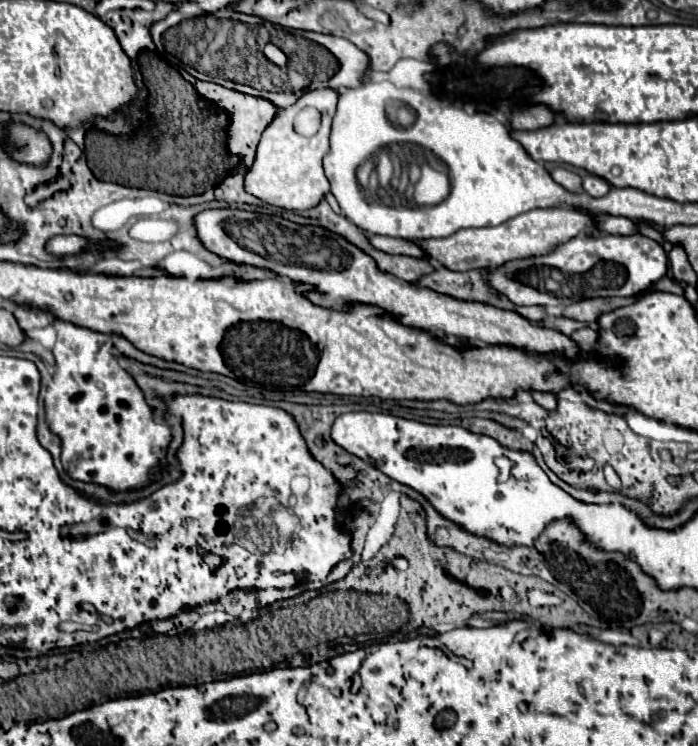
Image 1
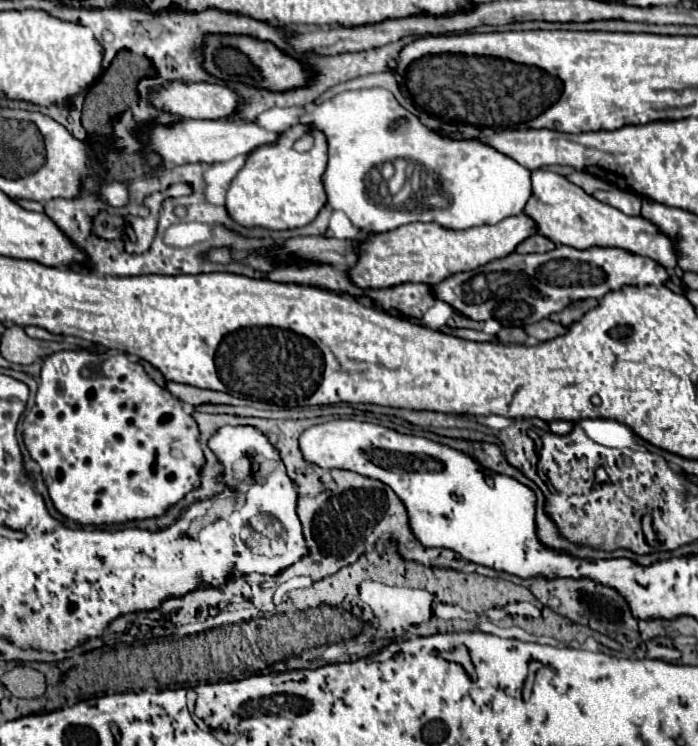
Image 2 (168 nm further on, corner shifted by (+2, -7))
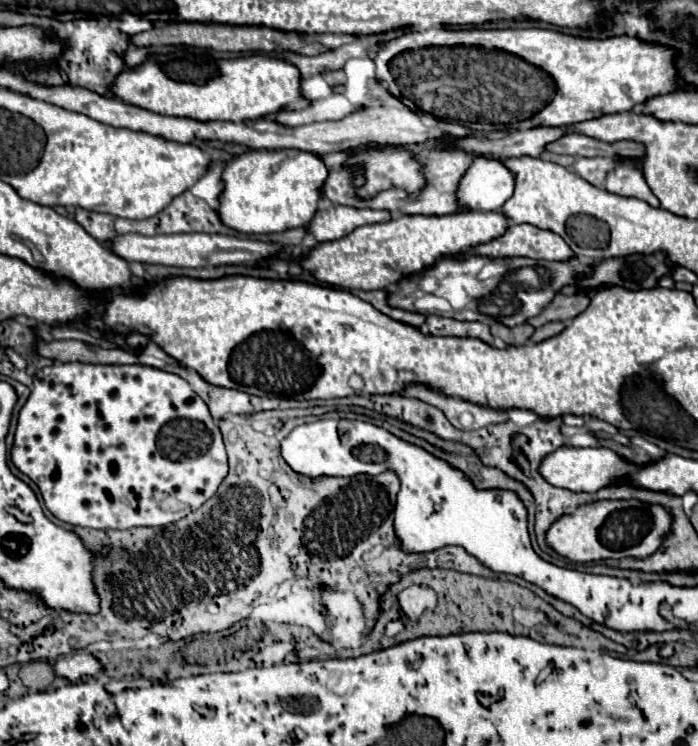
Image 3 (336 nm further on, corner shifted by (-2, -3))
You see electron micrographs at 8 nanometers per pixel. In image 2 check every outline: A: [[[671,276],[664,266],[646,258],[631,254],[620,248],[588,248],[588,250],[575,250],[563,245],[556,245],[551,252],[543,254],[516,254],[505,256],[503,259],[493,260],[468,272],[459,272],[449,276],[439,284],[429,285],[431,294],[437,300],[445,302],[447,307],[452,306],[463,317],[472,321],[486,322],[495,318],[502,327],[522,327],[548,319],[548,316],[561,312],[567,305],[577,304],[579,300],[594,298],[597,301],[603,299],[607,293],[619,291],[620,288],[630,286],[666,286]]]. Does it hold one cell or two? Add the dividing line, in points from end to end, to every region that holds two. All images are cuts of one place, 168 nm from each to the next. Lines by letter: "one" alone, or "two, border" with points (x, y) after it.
A: one

